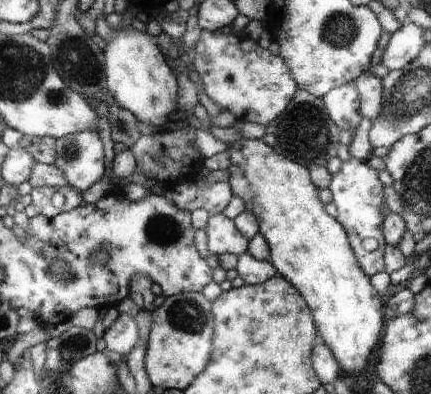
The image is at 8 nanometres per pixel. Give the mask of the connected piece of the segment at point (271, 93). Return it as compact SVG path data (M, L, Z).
M202 30L199 41L194 47L196 54L192 63L204 83L205 92L213 100L213 103L218 105L219 112L229 111L237 120L267 126L285 111L289 101L293 99L294 93L298 90L292 70L282 56L276 56L268 49L261 48L258 41L249 36L237 33L212 35L211 32Z

